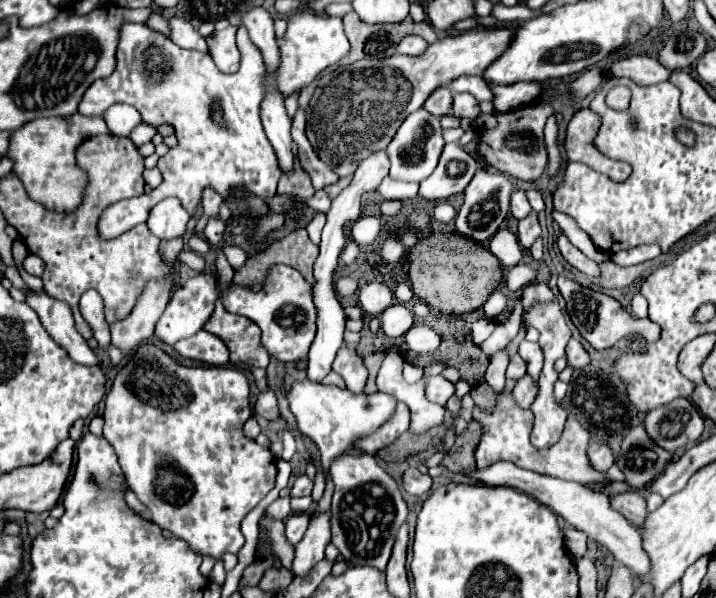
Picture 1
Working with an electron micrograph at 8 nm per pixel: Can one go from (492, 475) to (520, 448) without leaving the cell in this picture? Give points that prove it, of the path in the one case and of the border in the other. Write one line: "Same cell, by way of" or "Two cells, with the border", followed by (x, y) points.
Two cells, with the border (475, 466), (486, 467), (500, 460), (507, 460), (526, 470), (586, 485)

